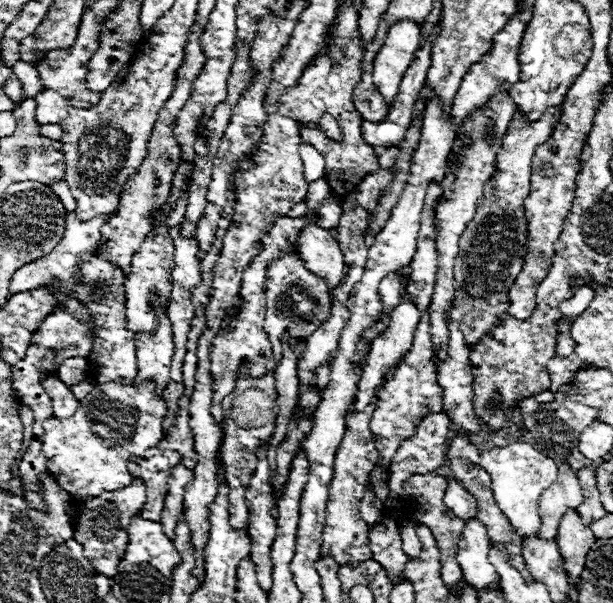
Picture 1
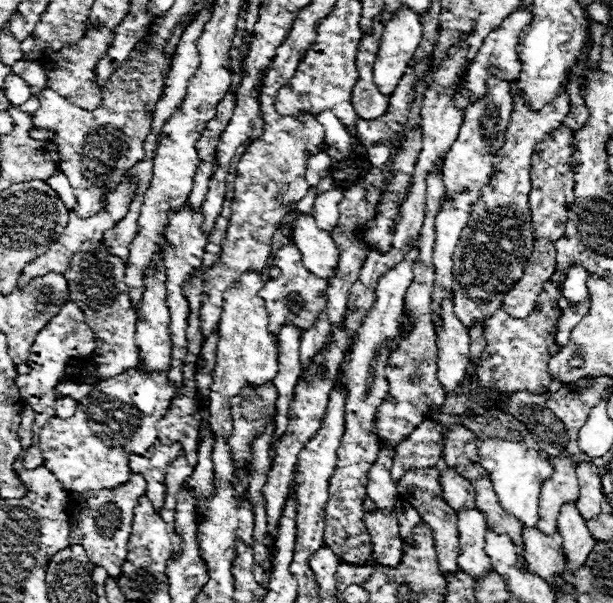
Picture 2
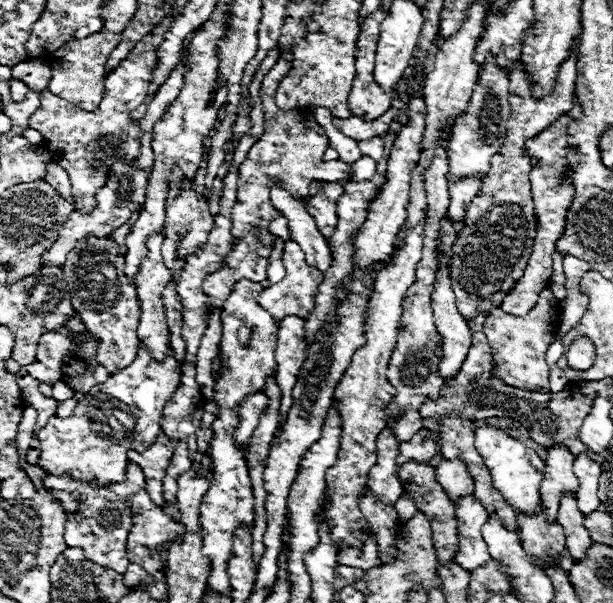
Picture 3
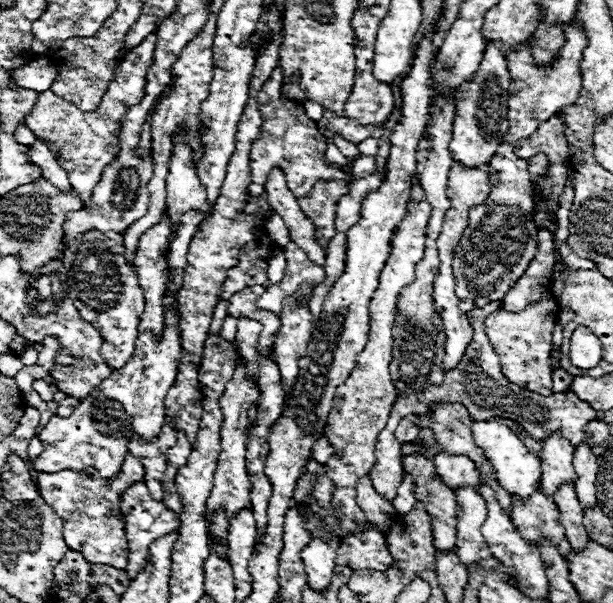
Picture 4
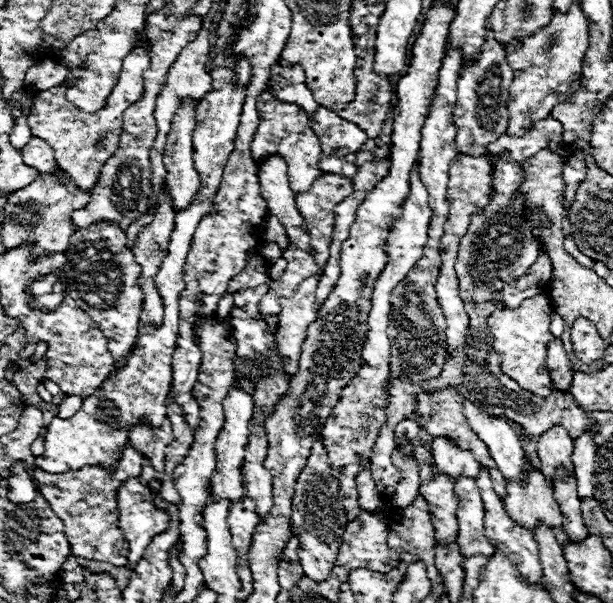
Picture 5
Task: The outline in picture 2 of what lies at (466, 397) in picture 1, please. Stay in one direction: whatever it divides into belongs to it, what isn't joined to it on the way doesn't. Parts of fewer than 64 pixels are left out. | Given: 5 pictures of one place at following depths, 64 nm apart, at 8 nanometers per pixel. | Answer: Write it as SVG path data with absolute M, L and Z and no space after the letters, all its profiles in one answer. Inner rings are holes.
M446 296L440 306L442 326L436 328L438 334L438 380L444 384L446 392L458 388L462 380L466 380L466 366L470 362L470 336L464 330L464 324L454 314L454 300Z

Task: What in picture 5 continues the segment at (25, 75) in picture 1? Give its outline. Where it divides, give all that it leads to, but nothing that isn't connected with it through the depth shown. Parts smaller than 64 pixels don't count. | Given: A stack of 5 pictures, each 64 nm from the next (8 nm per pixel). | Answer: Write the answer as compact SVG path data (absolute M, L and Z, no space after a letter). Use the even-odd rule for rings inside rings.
M45 57L27 70L24 85L31 85L37 91L47 90L66 80L68 72L70 70L67 66Z

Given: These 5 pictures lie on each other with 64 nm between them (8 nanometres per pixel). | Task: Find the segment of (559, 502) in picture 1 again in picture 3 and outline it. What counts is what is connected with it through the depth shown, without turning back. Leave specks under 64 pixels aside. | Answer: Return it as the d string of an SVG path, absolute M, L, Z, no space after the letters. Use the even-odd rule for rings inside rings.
M552 446L546 454L546 466L544 466L544 480L540 484L540 500L546 506L548 520L556 520L558 514L558 496L562 492L576 492L578 490L578 478L572 472L574 454L568 450L568 446Z

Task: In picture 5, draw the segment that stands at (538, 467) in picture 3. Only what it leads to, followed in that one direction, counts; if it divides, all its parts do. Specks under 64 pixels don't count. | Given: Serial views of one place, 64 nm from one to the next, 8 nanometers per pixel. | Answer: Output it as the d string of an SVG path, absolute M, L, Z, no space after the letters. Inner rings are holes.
M464 400L464 416L476 436L480 436L480 440L484 440L484 444L488 446L498 470L506 476L506 480L518 480L520 476L524 476L524 450L508 420L482 412L470 400Z

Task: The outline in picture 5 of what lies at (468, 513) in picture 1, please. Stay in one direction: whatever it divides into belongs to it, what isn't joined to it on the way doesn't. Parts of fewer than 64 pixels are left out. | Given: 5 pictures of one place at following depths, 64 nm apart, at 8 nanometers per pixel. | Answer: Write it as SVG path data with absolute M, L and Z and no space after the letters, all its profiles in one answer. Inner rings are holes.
M436 436L432 438L432 456L438 464L438 468L442 472L446 472L448 476L470 476L476 478L480 472L480 464L476 462L476 458L472 456L472 452L458 448L458 442L452 438L444 438L444 436Z

